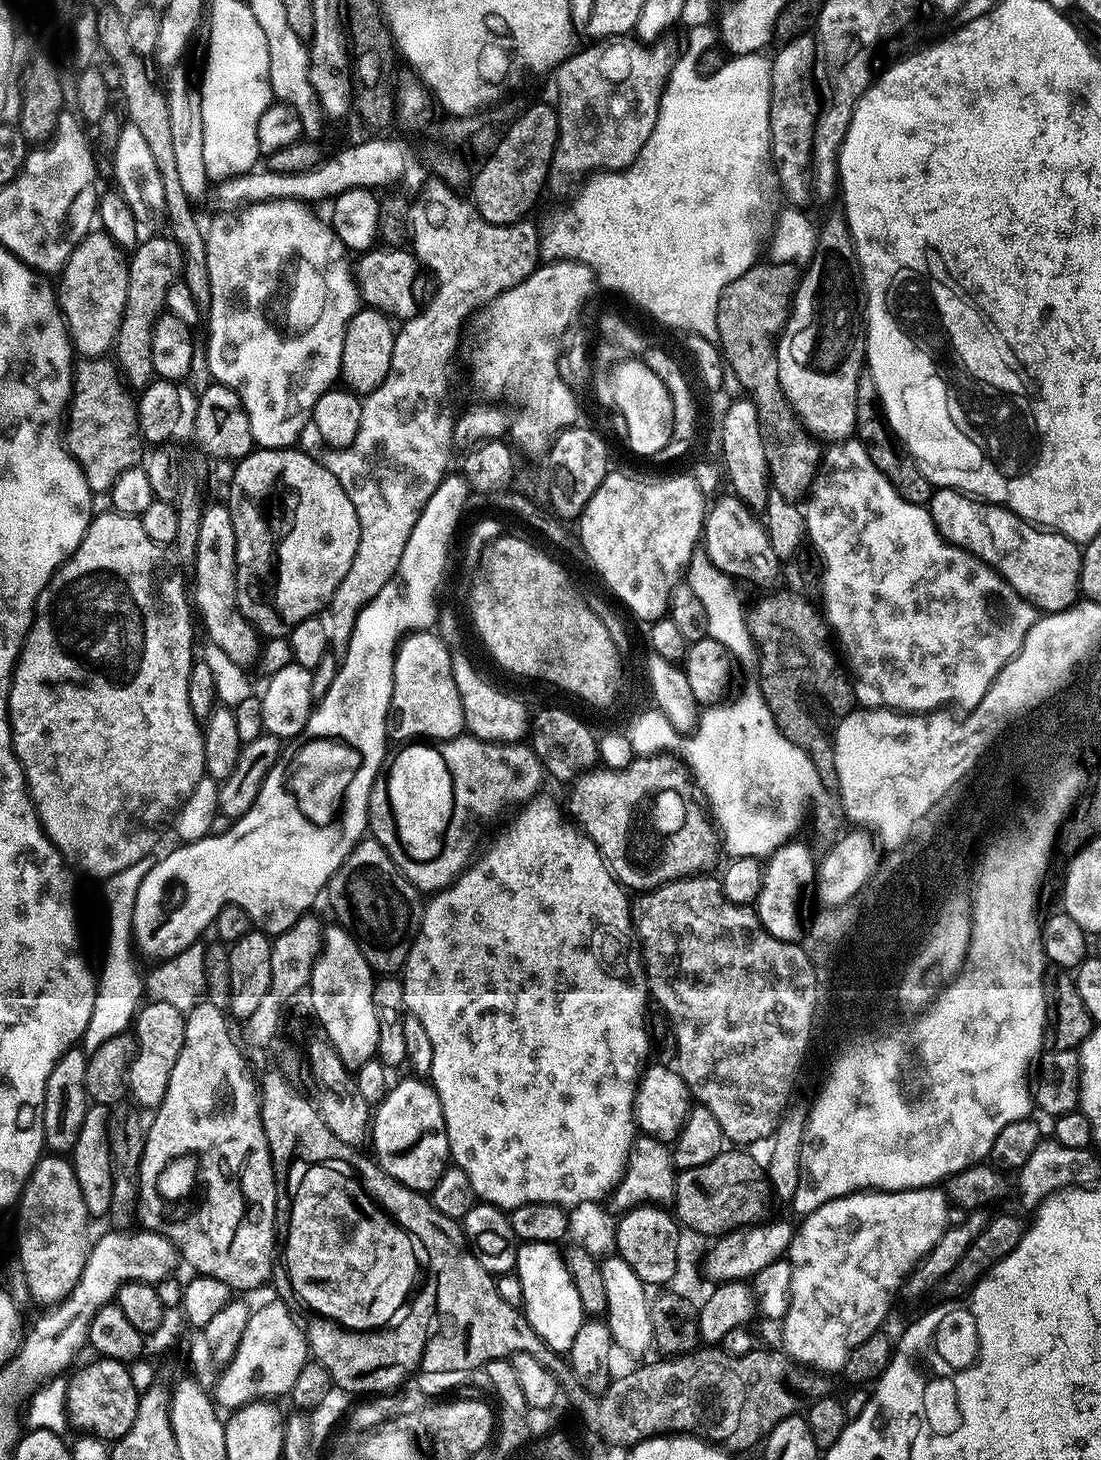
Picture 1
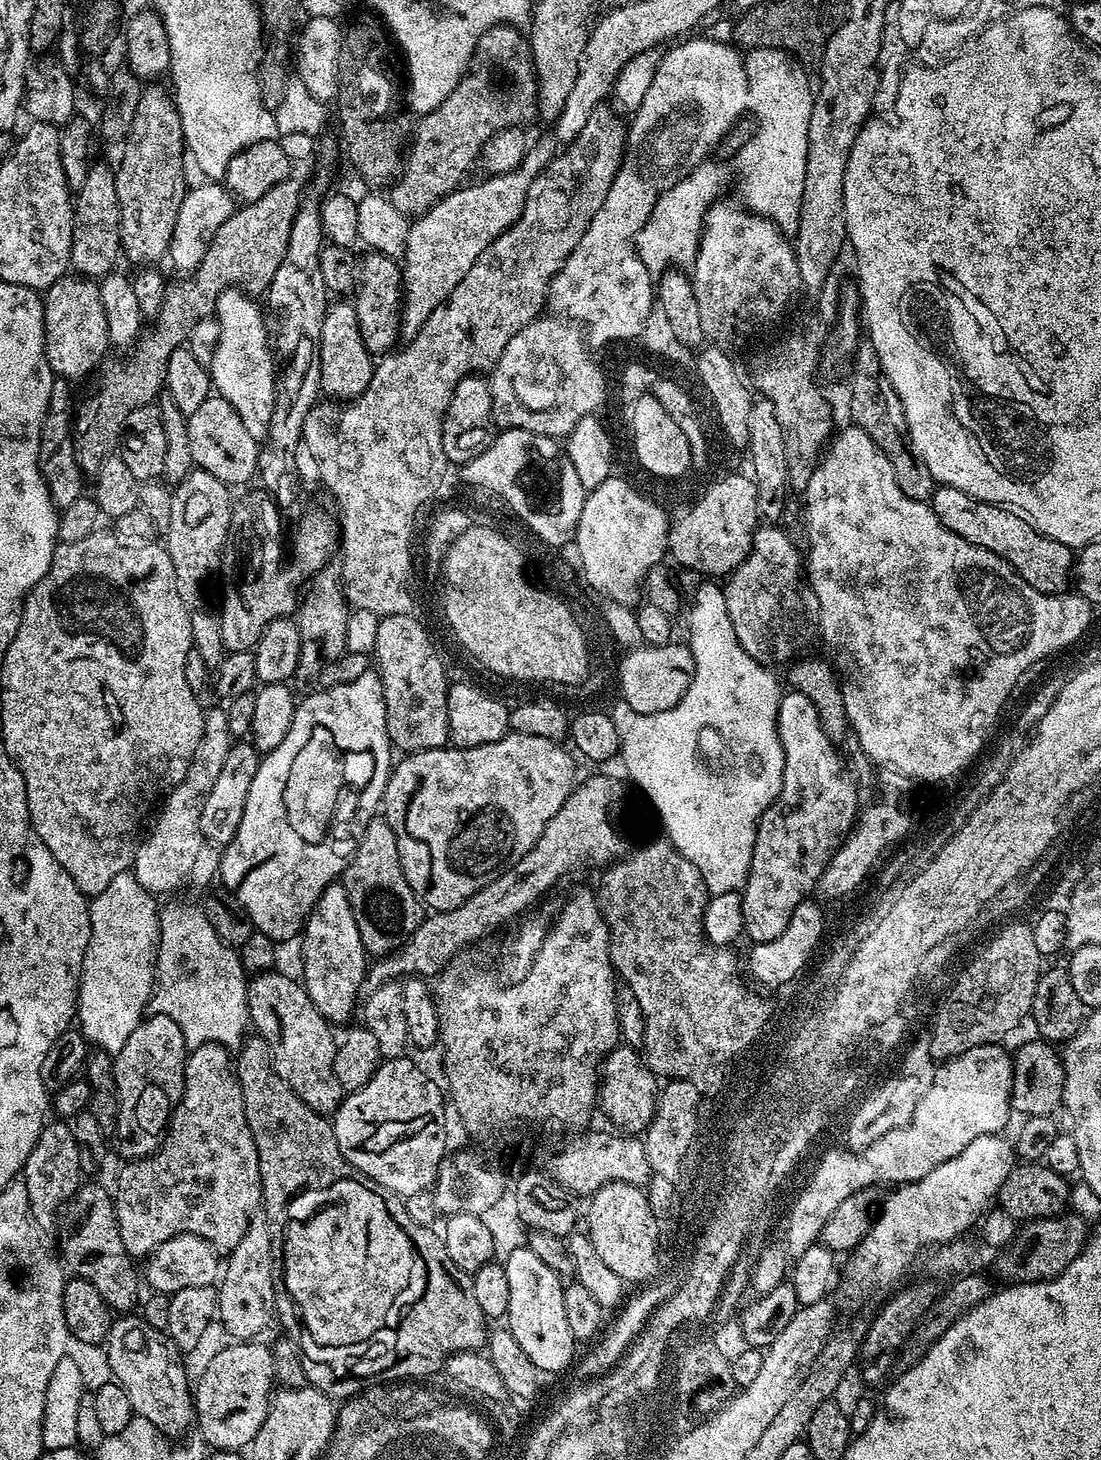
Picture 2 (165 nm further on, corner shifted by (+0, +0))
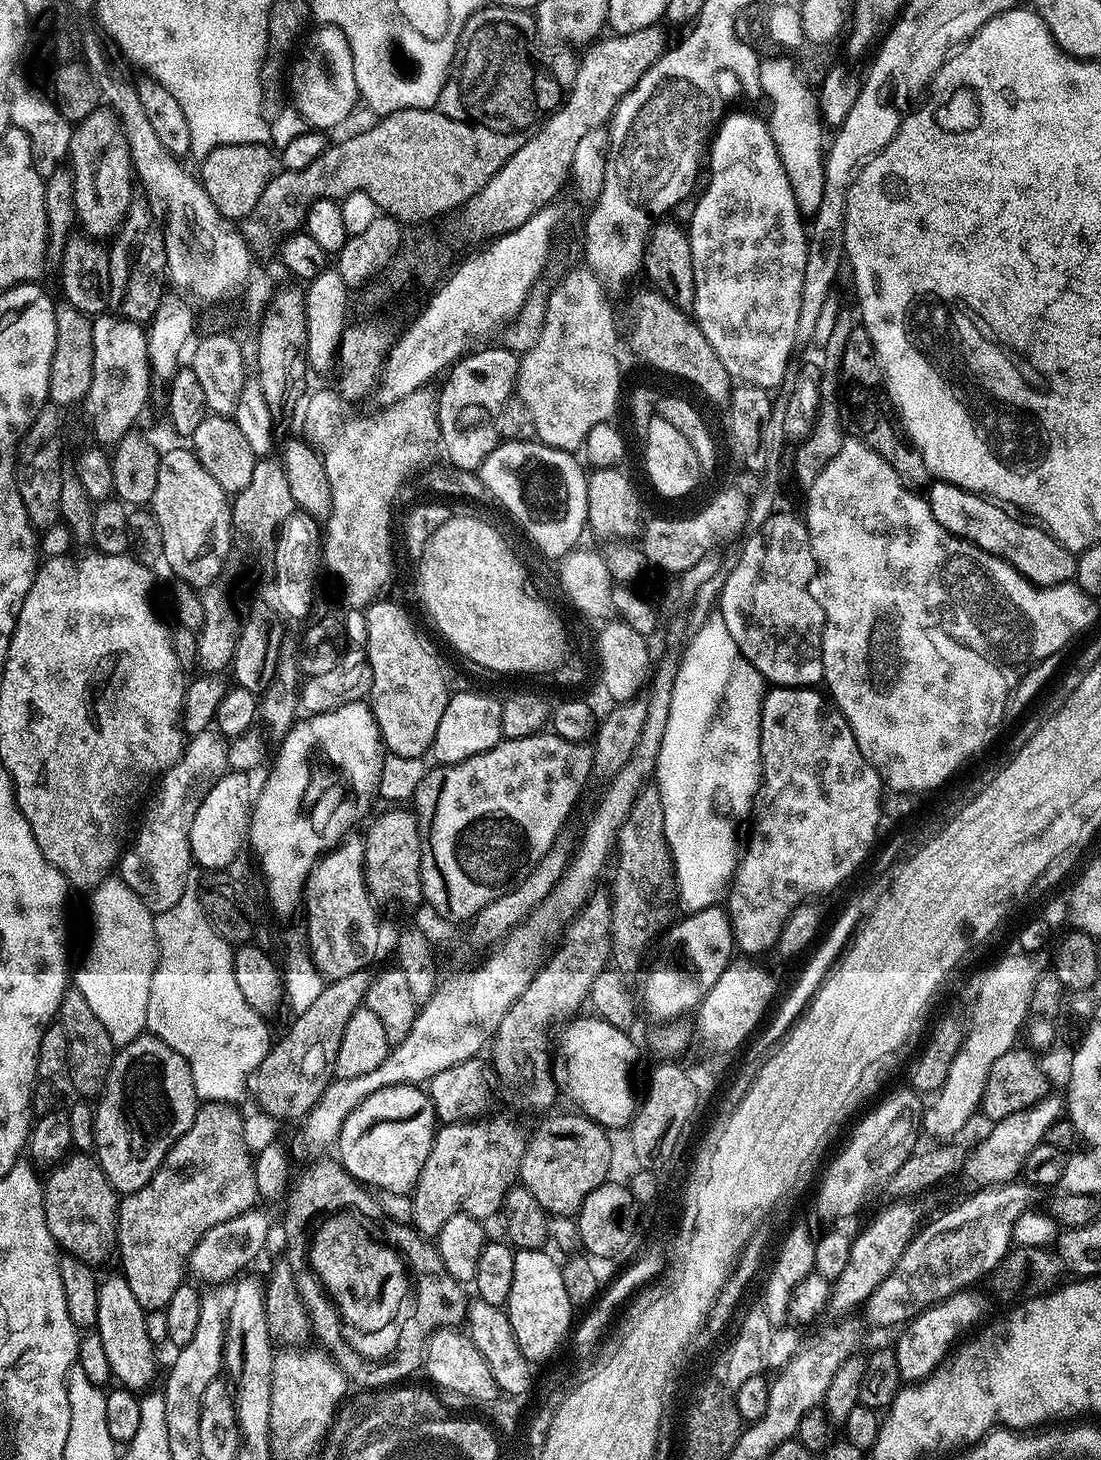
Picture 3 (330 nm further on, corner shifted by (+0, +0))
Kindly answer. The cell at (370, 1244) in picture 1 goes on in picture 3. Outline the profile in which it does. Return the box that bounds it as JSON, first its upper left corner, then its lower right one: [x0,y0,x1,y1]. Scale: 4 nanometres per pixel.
[310,1218,404,1328]

